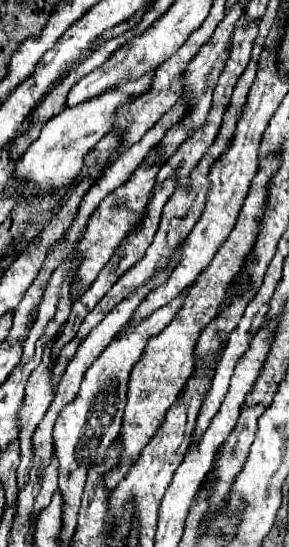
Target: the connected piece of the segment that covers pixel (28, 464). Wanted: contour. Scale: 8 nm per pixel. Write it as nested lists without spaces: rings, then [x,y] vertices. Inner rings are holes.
[[[52,342],[46,344],[44,360],[40,366],[30,374],[26,384],[26,396],[22,402],[22,408],[18,412],[18,440],[20,440],[20,466],[16,476],[16,486],[22,490],[28,484],[28,474],[32,468],[32,432],[40,424],[42,416],[46,414],[54,394],[50,384],[50,348]]]

